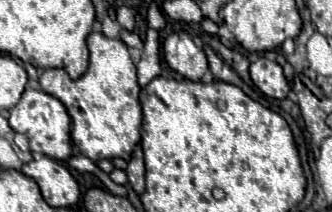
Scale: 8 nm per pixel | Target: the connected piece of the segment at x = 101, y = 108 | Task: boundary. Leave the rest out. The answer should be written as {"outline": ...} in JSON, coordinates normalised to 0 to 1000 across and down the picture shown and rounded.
{"outline":[[[274,151],[262,208],[274,245],[262,340],[238,377],[214,377],[196,330],[136,330],[117,368],[123,425],[184,472],[202,509],[214,547],[214,679],[250,736],[280,764],[310,745],[389,755],[425,670],[425,415],[413,396],[413,321],[364,189]]]}

